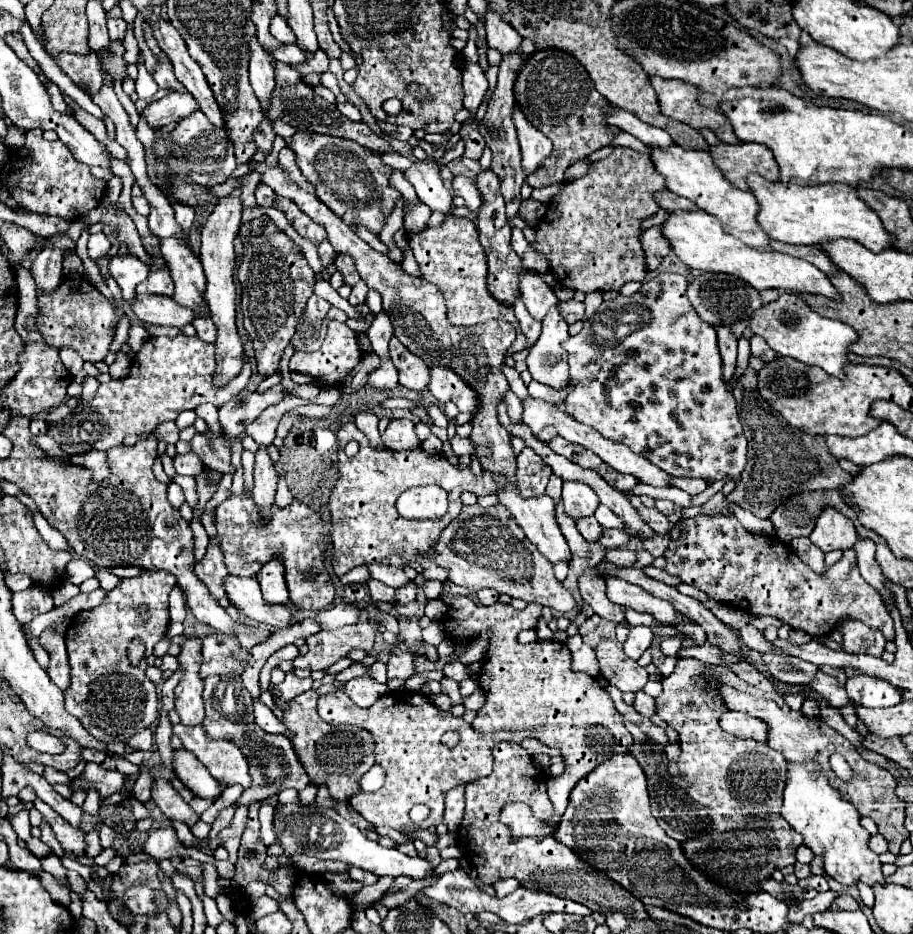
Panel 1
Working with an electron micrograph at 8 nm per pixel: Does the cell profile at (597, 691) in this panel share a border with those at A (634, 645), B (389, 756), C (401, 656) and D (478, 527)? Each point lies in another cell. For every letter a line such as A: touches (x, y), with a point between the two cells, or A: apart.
A: apart
B: touches (502, 730)
C: apart
D: touches (536, 602)

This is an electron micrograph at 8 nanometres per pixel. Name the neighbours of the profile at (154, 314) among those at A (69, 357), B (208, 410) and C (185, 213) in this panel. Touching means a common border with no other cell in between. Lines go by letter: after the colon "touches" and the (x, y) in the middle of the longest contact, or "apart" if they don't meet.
A: apart
B: apart
C: apart

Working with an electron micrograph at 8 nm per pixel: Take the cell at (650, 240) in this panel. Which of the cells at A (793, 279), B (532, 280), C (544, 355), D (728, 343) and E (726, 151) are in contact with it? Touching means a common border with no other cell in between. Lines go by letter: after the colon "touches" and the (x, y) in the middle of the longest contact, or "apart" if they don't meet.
A: touches (666, 238)
B: apart
C: apart
D: apart
E: apart

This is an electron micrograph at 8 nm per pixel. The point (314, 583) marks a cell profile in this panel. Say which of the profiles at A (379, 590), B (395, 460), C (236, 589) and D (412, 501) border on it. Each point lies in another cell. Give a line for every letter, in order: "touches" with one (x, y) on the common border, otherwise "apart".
A: apart
B: touches (327, 535)
C: touches (241, 575)
D: apart

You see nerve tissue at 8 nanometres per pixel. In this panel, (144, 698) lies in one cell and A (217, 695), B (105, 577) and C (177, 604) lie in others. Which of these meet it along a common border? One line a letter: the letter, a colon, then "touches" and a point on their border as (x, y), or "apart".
A: apart
B: touches (116, 585)
C: touches (168, 603)

